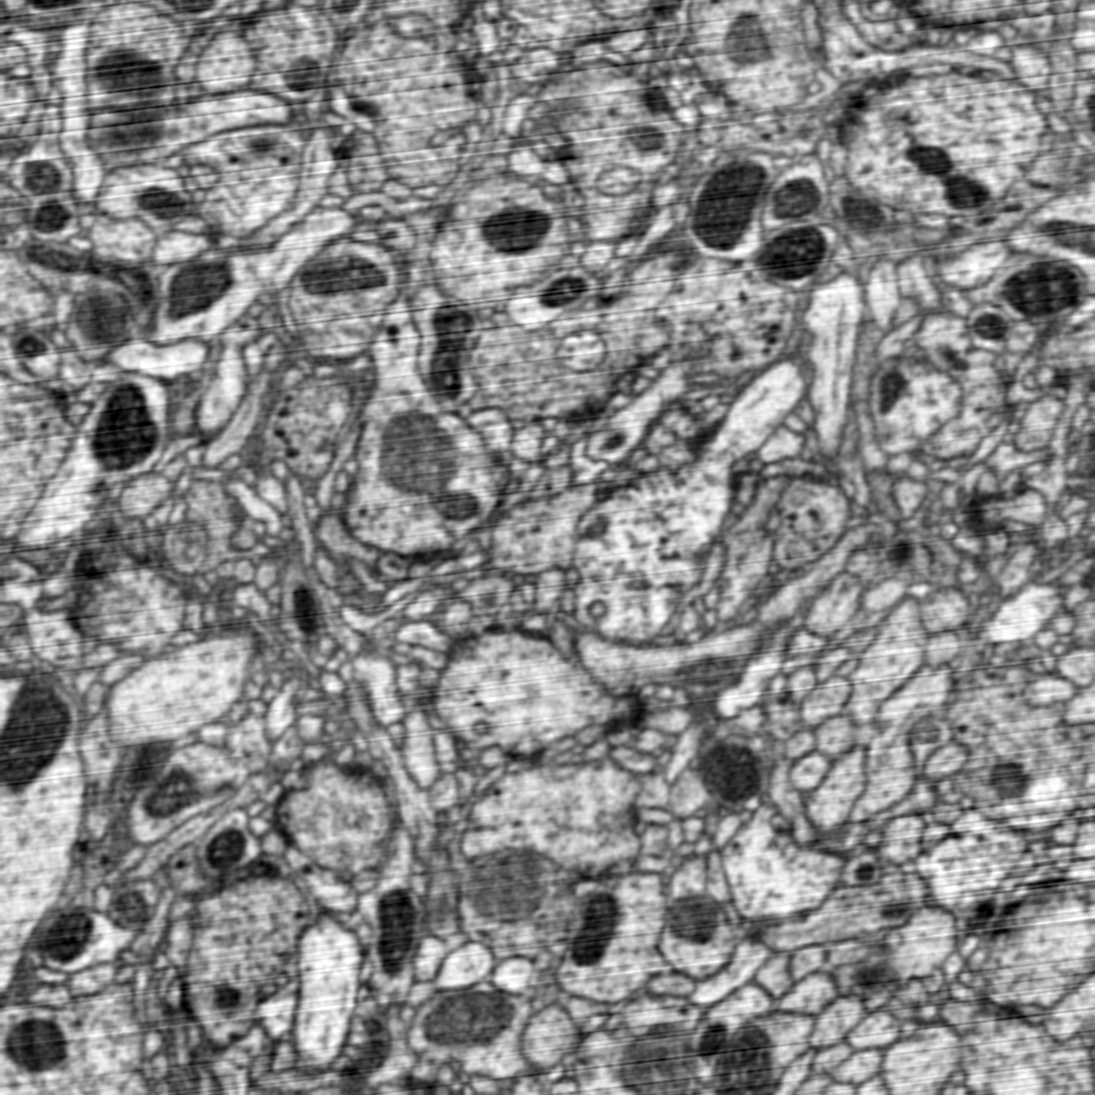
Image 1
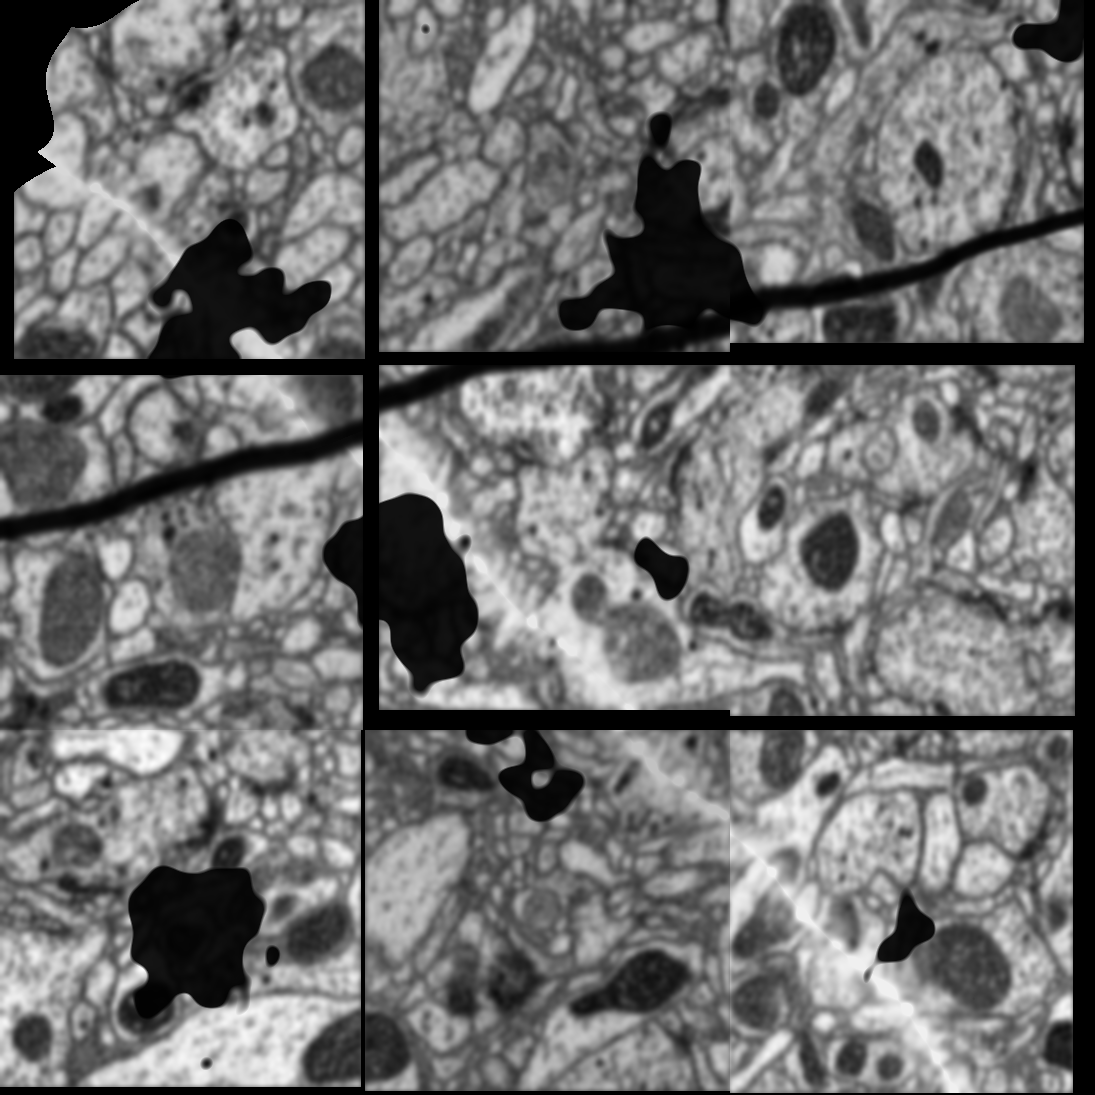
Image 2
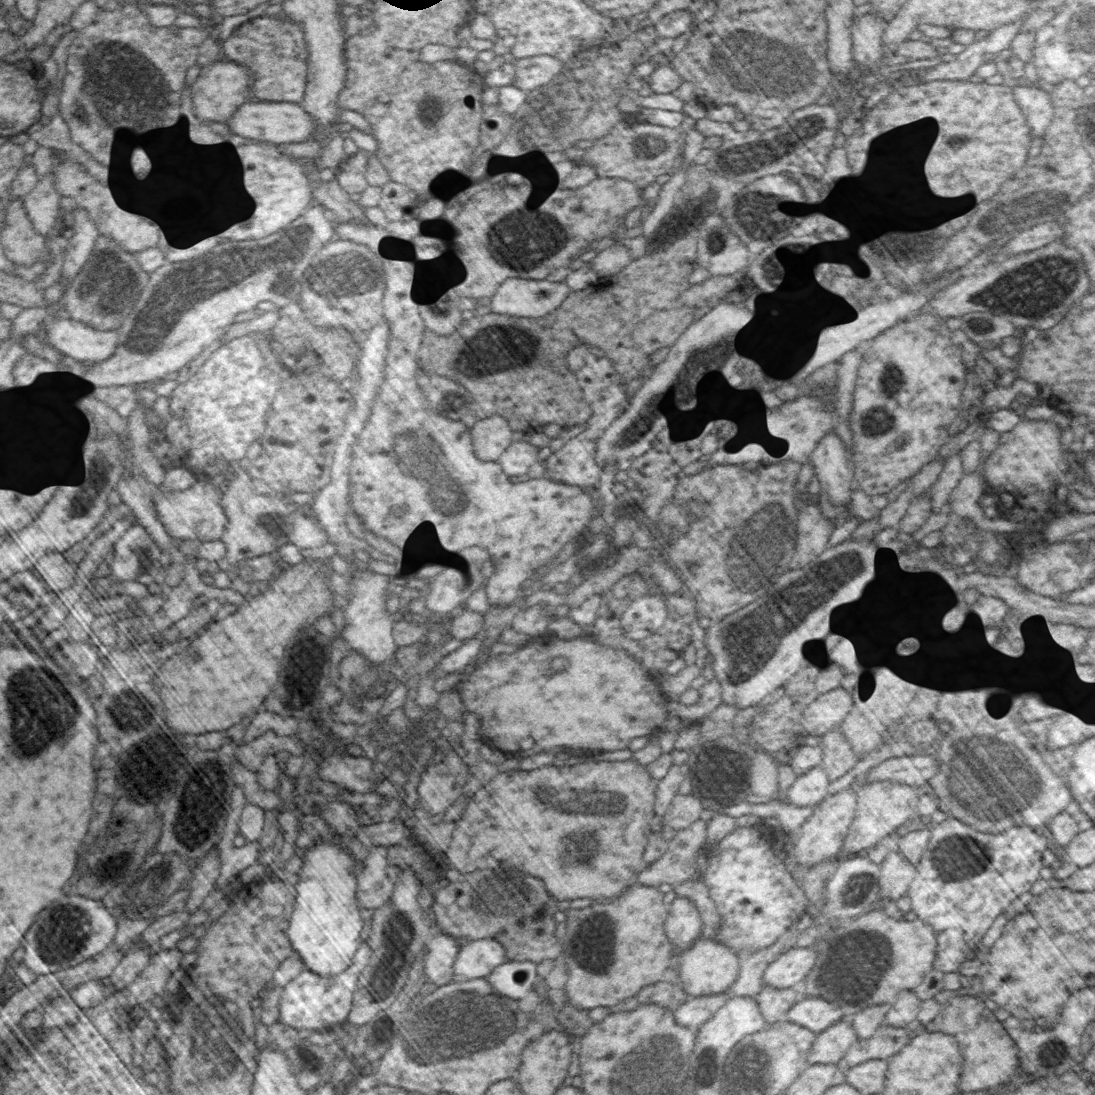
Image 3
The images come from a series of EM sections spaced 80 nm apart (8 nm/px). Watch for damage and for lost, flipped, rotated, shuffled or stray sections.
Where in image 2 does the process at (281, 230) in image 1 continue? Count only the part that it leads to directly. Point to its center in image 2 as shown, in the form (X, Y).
(893, 772)

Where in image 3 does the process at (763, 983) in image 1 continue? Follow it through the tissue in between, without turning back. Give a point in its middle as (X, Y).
(773, 1003)

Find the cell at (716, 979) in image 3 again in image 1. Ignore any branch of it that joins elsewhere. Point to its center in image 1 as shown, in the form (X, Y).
(696, 939)

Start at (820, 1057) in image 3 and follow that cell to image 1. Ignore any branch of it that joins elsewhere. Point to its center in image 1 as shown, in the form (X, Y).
(832, 1024)

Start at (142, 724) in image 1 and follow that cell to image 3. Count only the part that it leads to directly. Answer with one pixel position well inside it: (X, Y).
(226, 673)

